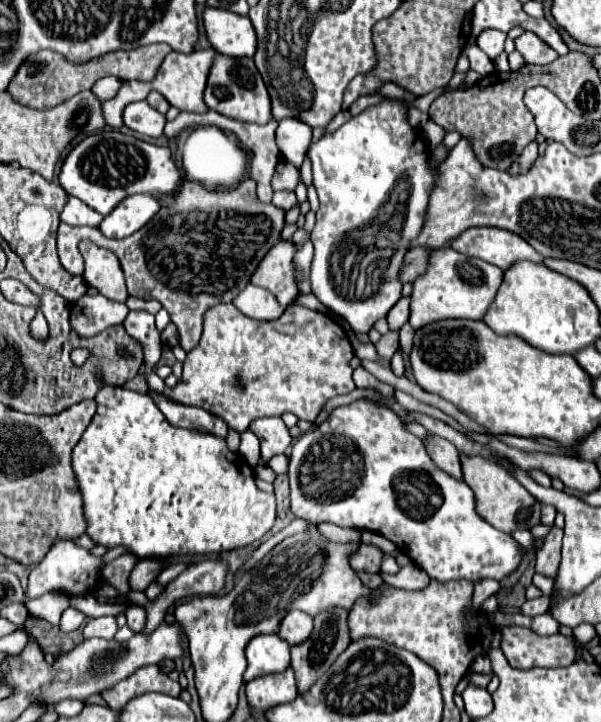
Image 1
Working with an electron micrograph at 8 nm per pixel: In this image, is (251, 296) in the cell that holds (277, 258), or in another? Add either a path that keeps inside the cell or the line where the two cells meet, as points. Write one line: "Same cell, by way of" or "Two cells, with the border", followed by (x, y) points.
Two cells, with the border (250, 283), (270, 291), (276, 297), (277, 302), (285, 308)

